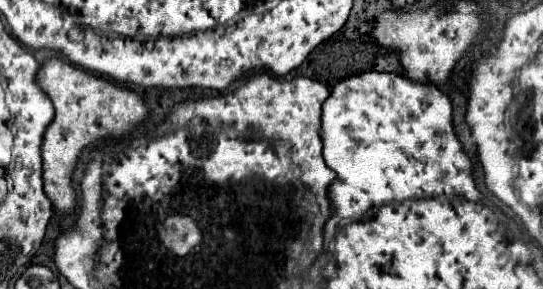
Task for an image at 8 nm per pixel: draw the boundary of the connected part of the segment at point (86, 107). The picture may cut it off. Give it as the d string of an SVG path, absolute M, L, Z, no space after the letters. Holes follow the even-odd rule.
M51 58L41 66L39 84L55 106L55 118L47 127L41 146L44 192L59 214L69 214L77 198L71 174L83 150L93 142L127 134L135 124L147 118L147 106L135 92L95 78L59 58ZM67 184L71 184L71 188Z

